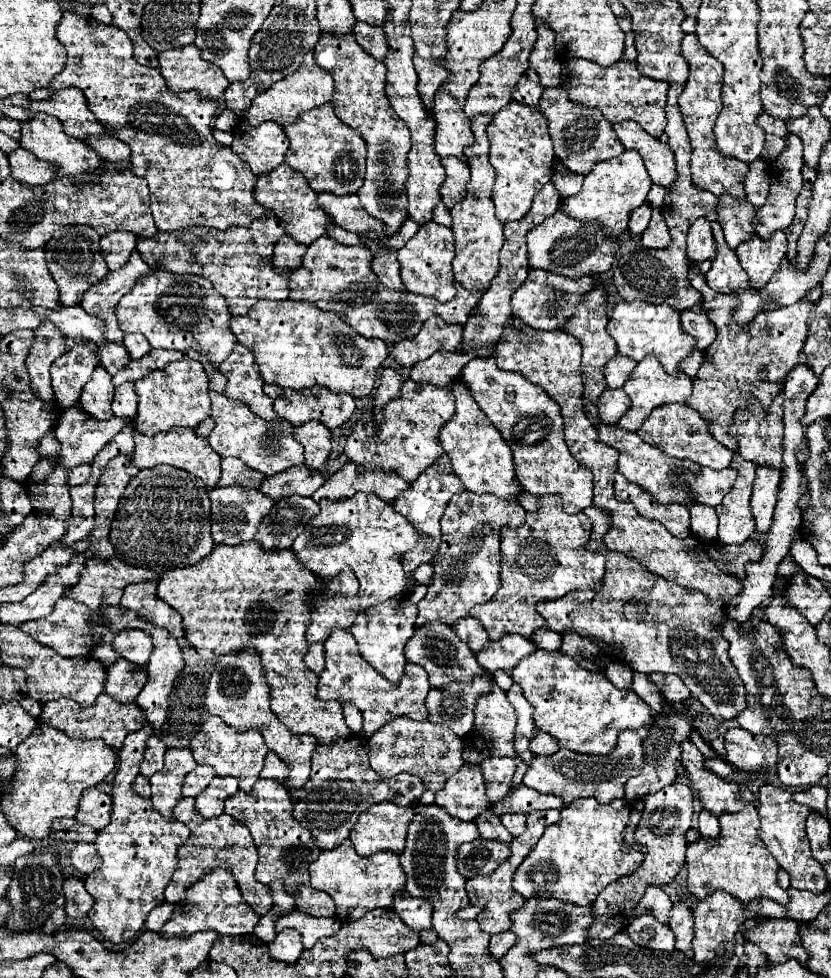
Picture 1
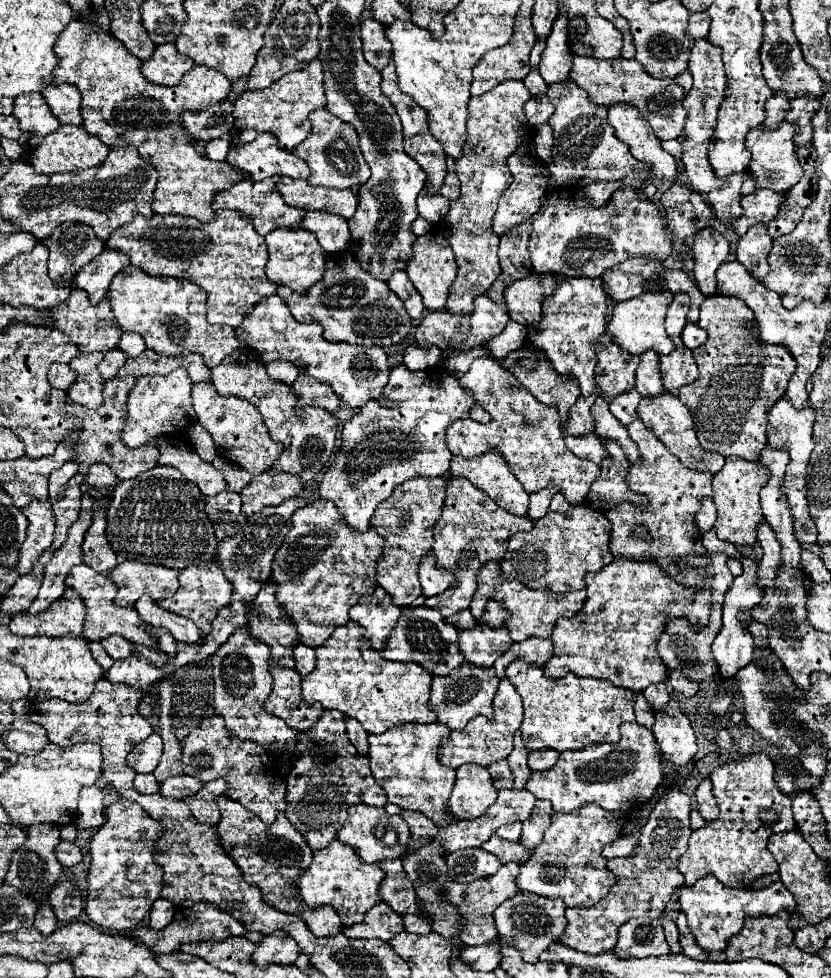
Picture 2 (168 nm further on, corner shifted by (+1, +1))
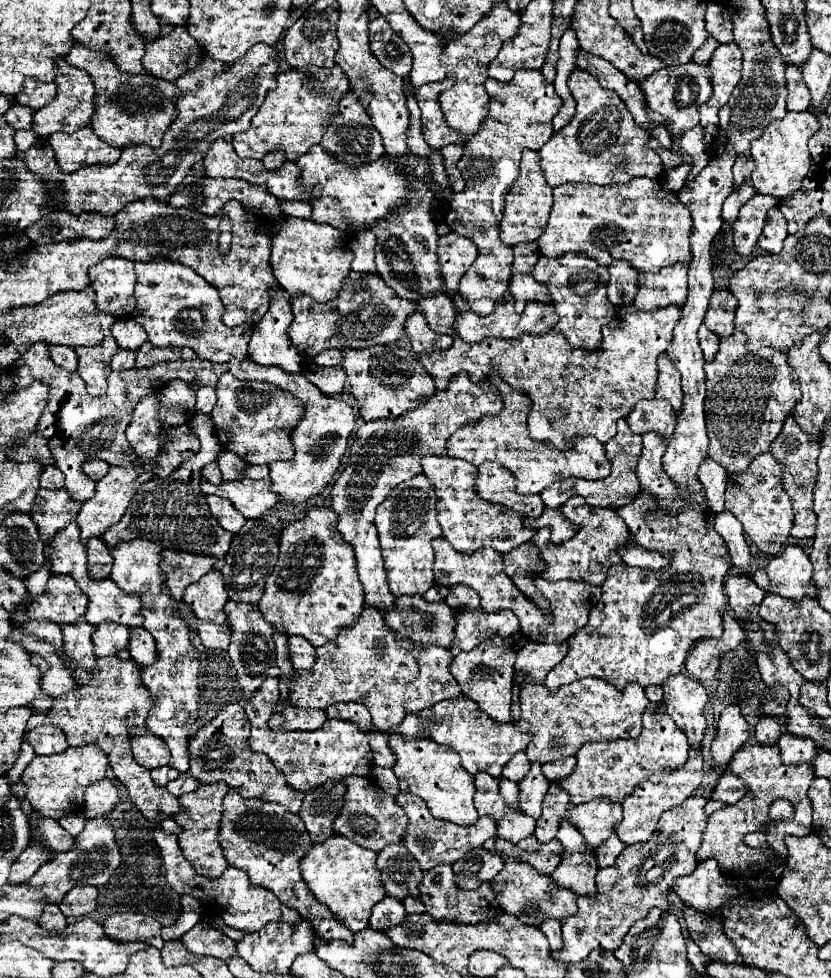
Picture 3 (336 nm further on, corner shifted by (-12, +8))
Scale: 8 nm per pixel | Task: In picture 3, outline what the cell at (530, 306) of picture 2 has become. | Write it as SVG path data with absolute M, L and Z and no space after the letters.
M515 273L511 277L509 291L511 291L513 299L515 299L515 305L519 305L519 307L525 307L527 301L551 303L549 289L543 283L535 281L531 273Z

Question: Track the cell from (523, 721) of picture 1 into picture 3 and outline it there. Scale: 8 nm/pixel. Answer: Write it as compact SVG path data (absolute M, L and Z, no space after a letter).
M533 763L529 773L517 785L519 785L519 799L517 799L519 801L519 811L537 819L541 815L543 797L549 789L549 781L541 773L541 765Z

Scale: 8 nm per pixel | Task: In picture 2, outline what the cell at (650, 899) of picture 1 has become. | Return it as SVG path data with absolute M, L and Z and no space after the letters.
M666 912L660 914L660 920L662 920L662 926L664 926L664 934L668 938L668 944L670 944L670 950L676 954L680 952L680 944L678 944L678 928L676 928L676 922L672 918L668 918Z

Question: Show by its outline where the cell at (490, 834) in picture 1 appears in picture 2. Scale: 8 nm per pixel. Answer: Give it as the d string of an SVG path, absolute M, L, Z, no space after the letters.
M496 834L488 842L484 842L482 848L492 852L494 856L498 856L498 860L502 864L506 864L506 862L526 862L530 858L530 852L526 852L520 842L508 842L508 840L504 840Z

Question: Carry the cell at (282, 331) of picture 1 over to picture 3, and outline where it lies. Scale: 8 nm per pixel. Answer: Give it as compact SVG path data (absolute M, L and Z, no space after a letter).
M385 345L385 347L369 347L369 349L345 349L343 363L351 385L351 393L357 401L359 413L365 421L377 419L397 419L403 413L419 407L425 399L435 395L435 385L431 375L421 367L415 355L405 349Z

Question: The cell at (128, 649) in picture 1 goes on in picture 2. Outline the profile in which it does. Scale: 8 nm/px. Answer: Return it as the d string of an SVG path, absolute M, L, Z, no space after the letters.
M108 636L102 640L102 646L104 650L116 660L116 658L128 658L132 654L132 650L136 648L134 642L128 642L126 638L120 638L120 636Z

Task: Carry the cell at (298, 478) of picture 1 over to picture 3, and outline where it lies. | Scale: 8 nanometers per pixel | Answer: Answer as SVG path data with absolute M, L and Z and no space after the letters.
M201 475L201 491L205 495L219 495L223 499L229 499L245 519L261 517L279 501L269 485L269 479L253 481L247 477L241 481L225 481L221 485L213 485Z

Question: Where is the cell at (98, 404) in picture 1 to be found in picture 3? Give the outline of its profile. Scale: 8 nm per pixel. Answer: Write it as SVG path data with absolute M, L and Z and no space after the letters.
M105 337L97 347L77 347L75 353L77 353L77 359L79 359L79 367L77 367L77 373L81 375L81 379L85 381L87 385L87 391L89 395L103 395L107 391L107 375L111 373L111 359L113 353L119 349L117 341L113 337Z

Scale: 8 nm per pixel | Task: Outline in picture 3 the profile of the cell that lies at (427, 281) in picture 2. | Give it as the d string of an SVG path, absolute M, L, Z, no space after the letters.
M451 233L447 237L439 237L437 255L439 255L445 287L449 293L453 293L459 287L461 275L465 275L469 265L475 261L477 247L471 239Z

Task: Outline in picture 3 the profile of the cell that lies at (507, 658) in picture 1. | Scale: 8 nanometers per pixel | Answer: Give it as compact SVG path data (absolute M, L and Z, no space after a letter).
M483 609L477 611L455 611L455 641L453 647L459 651L471 651L475 645L485 639L499 635L511 637L519 631L519 619L511 611L495 611L487 613Z

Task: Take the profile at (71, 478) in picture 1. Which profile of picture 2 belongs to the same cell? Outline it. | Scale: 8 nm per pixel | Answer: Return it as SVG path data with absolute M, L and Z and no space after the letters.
M68 461L62 468L58 468L50 474L50 500L52 502L64 496L66 484L72 476L76 476L76 472L78 472L78 462Z

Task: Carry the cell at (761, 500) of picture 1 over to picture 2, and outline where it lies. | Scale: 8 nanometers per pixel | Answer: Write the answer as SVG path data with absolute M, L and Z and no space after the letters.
M760 522L758 526L758 542L764 550L764 558L760 560L760 566L758 566L758 576L760 576L758 584L762 588L768 588L768 586L774 586L776 570L780 566L780 544L766 522Z

